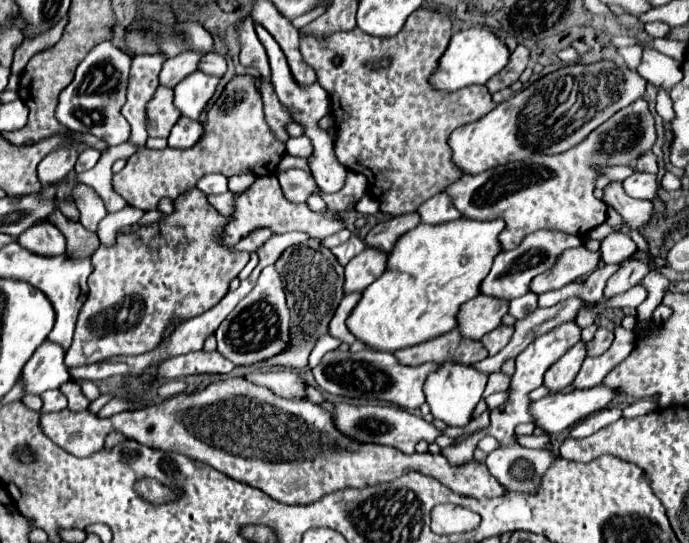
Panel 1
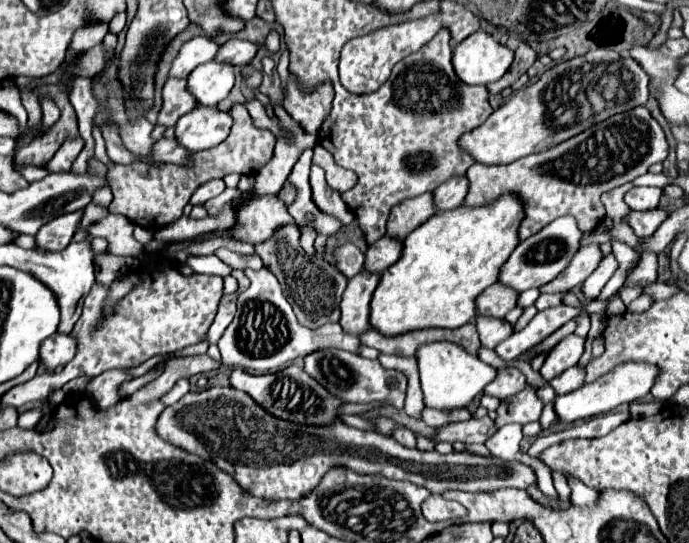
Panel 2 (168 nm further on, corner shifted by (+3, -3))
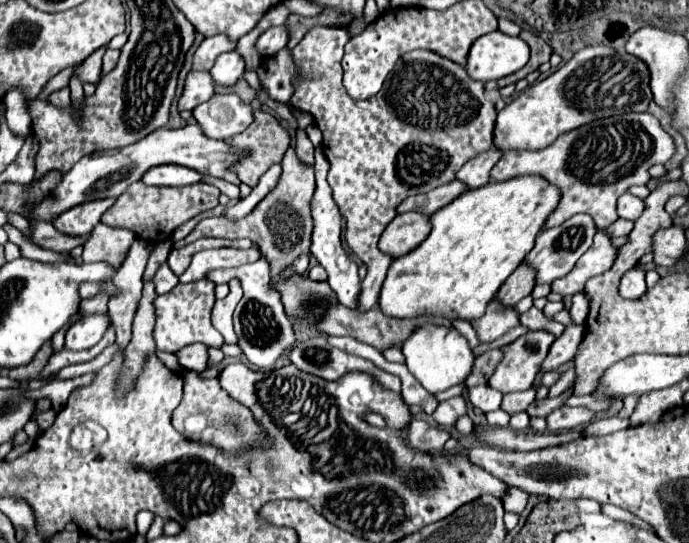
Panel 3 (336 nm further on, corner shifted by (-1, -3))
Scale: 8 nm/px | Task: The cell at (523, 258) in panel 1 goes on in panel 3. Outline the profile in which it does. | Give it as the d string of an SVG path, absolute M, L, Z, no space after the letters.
M578 213L566 219L562 225L542 231L536 237L536 245L532 247L532 251L524 257L524 263L536 271L536 283L552 283L554 279L568 275L576 265L576 261L590 249L594 233L596 233L596 225L592 217L586 213Z

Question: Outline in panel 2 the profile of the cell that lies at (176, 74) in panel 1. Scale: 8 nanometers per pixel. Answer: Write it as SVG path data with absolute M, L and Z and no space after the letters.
M194 37L190 39L178 53L176 61L172 63L170 69L170 77L188 77L190 71L194 71L198 65L208 63L214 59L214 55L218 53L218 43L214 43L210 37Z

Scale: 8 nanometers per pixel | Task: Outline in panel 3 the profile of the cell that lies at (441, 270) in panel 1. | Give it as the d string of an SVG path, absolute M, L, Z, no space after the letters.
M514 177L504 183L488 183L466 191L460 199L454 199L430 217L432 231L414 251L392 261L378 301L380 311L398 319L412 319L420 315L444 317L450 321L480 319L500 285L516 271L524 255L534 247L536 235L552 209L556 209L558 199L560 191L542 177Z

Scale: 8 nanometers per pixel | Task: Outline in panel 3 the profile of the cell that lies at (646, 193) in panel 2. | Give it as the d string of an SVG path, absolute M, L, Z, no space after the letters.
M624 193L618 199L618 215L624 217L624 219L636 221L642 215L642 211L644 211L644 199L630 195L630 193Z

